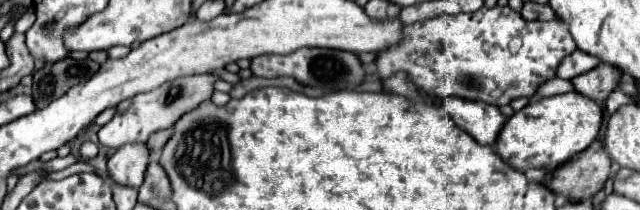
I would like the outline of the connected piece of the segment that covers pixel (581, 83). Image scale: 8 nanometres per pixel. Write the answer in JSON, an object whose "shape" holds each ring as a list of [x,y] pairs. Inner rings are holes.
{"shape":[[[600,63],[596,69],[582,73],[570,81],[572,81],[576,93],[582,93],[584,97],[602,105],[606,101],[606,97],[610,95],[610,91],[616,89],[620,77],[622,77],[622,73],[618,69],[614,69],[608,63]]]}

